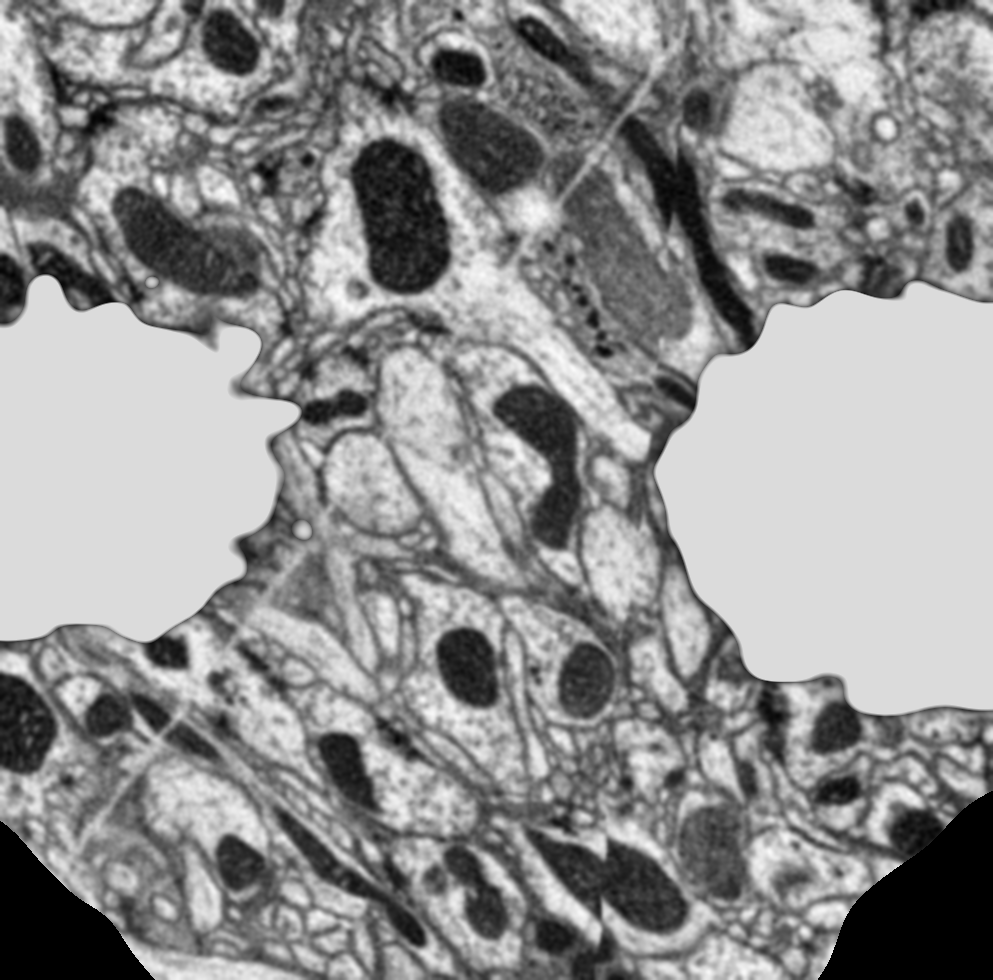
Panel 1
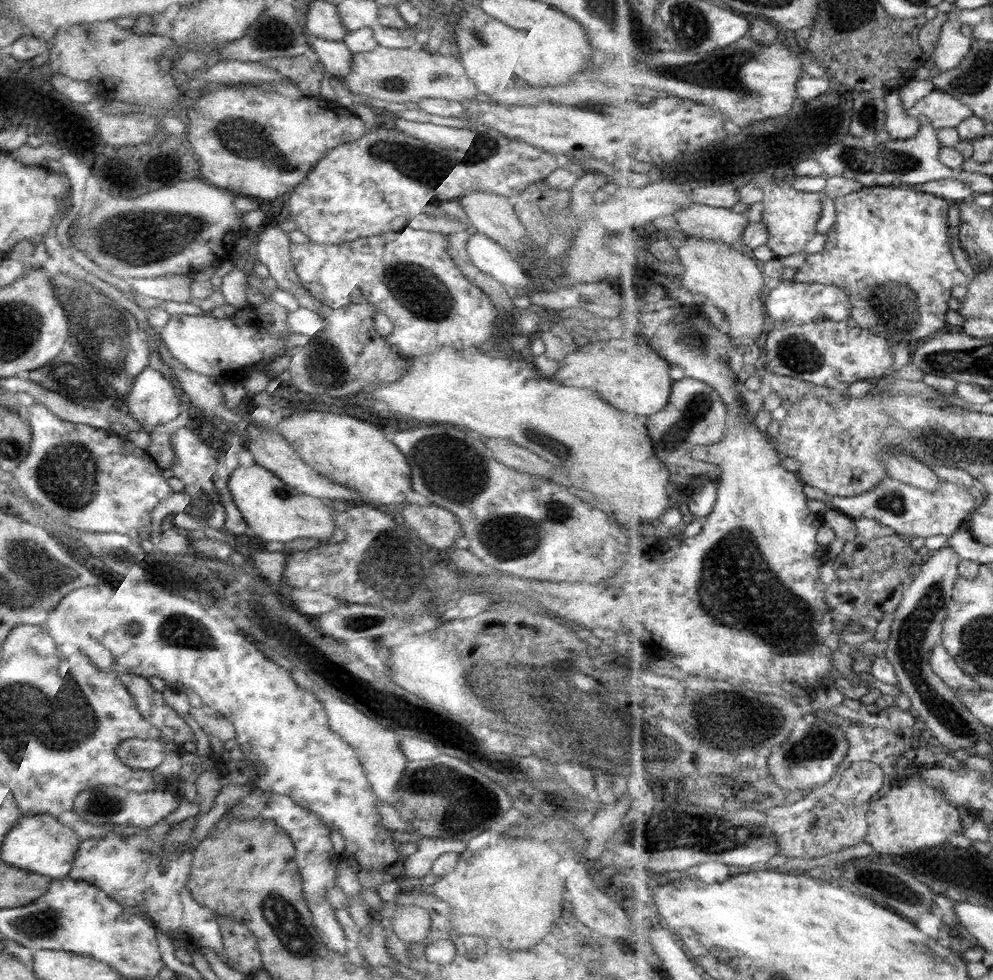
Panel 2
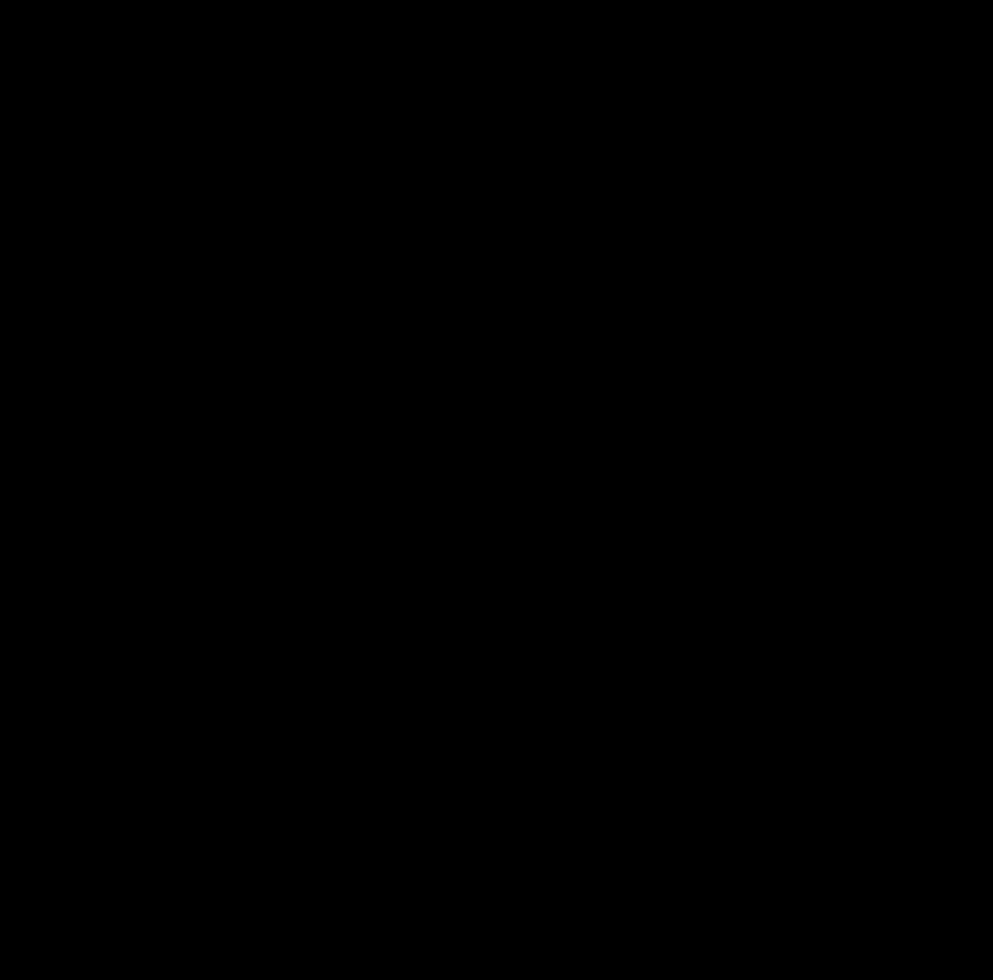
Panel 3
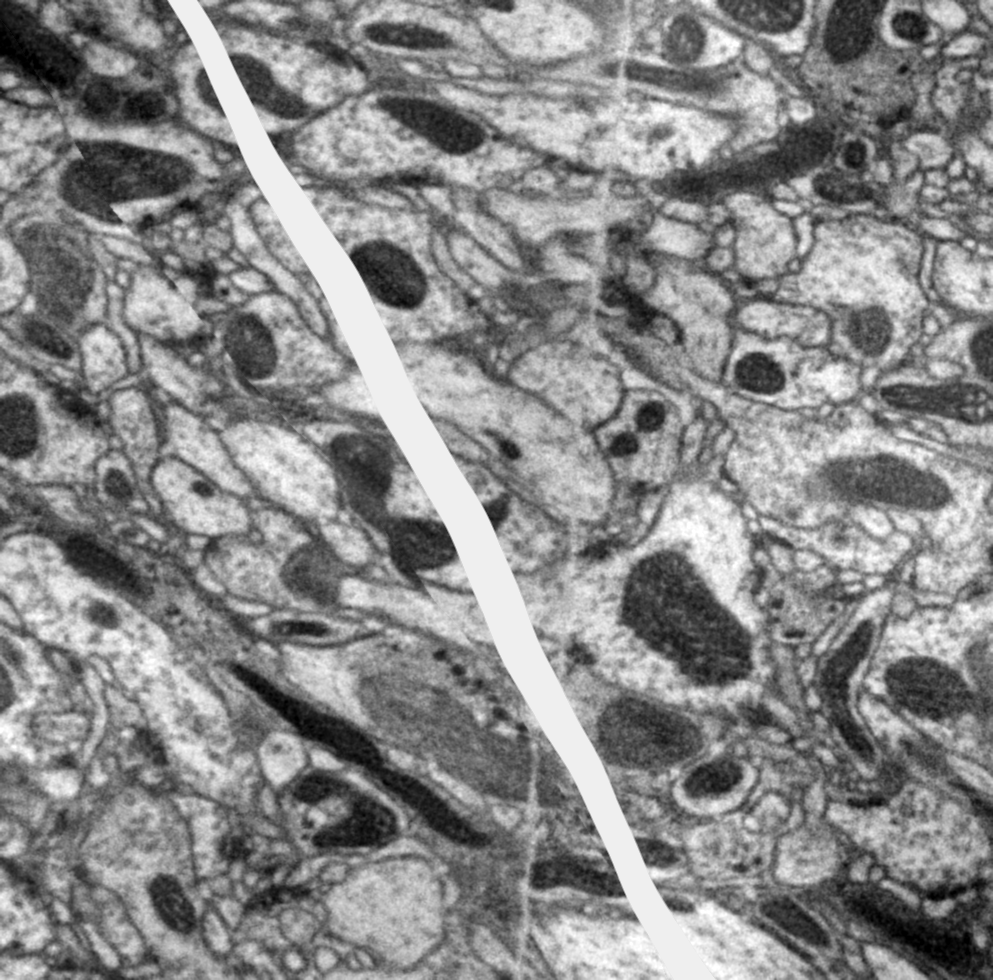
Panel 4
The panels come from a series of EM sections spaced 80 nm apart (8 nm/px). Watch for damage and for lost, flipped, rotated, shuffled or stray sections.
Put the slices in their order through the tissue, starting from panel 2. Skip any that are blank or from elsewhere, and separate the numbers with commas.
2, 4, 1

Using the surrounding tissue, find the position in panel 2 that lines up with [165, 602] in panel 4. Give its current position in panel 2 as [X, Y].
[248, 612]

